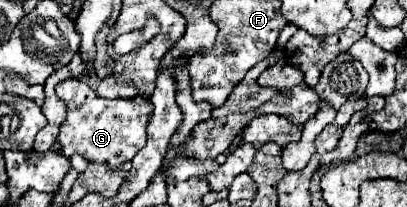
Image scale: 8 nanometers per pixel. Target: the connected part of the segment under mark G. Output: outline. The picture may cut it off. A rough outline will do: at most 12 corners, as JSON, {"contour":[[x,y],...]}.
{"contour":[[83,80],[57,90],[65,156],[119,166],[147,140],[151,102],[107,100]]}

